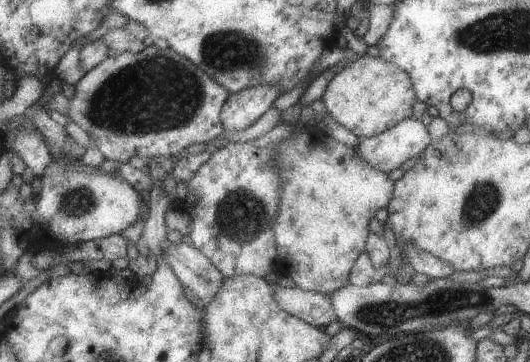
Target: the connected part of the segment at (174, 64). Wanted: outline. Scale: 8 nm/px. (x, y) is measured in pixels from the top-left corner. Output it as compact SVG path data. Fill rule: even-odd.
M153 44L139 53L126 52L122 48L121 56L109 57L87 72L71 99L71 118L92 135L102 154L109 160L127 163L135 156L171 158L194 144L211 142L223 136L222 114L229 98L230 91L193 60L171 46L163 50Z

